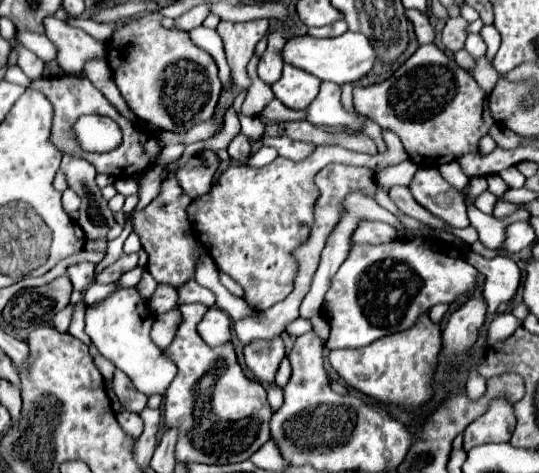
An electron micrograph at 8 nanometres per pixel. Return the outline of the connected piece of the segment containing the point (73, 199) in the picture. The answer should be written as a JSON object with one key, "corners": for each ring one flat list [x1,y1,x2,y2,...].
{"corners":[[66,188,64,194,62,194,62,204,64,204,64,210,70,214,70,212,78,210,78,206,80,206,80,196,78,196,74,190]]}

